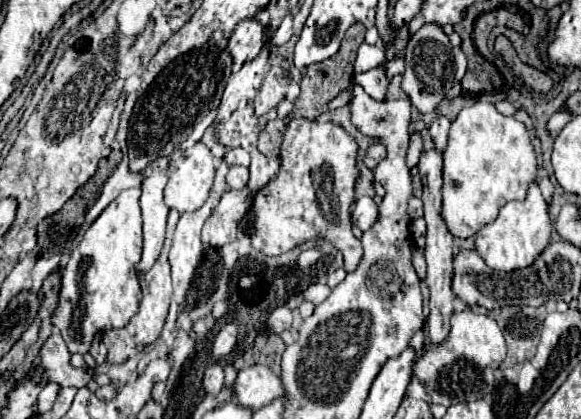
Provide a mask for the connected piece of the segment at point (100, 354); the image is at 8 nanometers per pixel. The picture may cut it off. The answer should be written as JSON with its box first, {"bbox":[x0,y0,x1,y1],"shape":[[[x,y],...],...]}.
{"bbox":[89,335,107,363],"shape":[[[97,335],[95,337],[95,341],[93,341],[93,347],[91,347],[91,351],[89,351],[91,355],[93,355],[93,359],[97,361],[97,363],[103,363],[105,359],[107,359],[107,347],[103,345],[103,341],[101,341],[101,335]]]}

